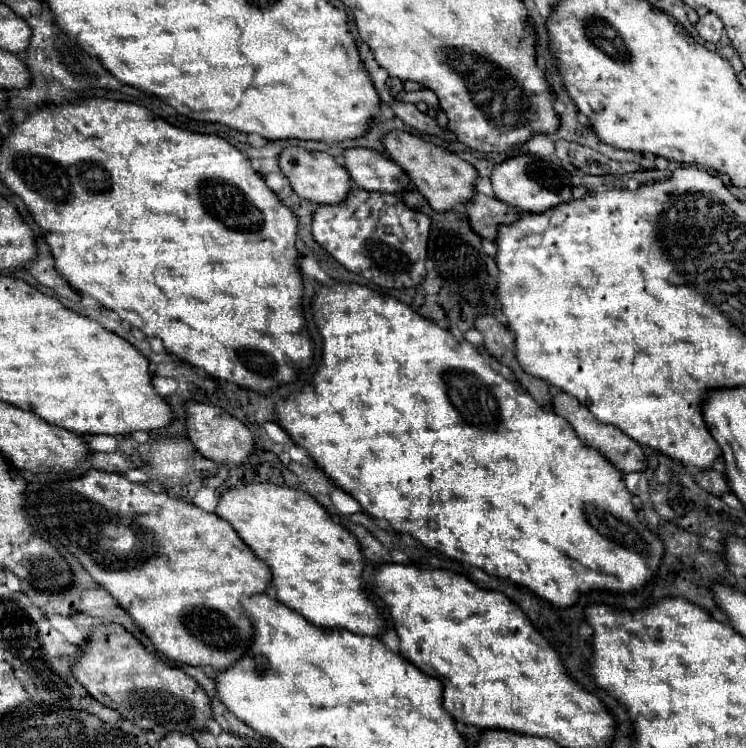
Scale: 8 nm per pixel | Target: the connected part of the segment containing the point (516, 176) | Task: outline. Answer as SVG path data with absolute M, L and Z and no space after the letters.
M530 154L514 156L514 158L508 158L506 162L498 164L494 168L490 180L494 186L494 194L500 202L518 206L522 212L530 212L530 214L542 214L542 212L550 210L552 206L572 200L572 188L574 188L572 174L558 162L540 160Z

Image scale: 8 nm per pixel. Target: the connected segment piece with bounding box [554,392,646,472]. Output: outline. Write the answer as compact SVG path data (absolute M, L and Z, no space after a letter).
M556 394L556 402L554 402L554 412L560 414L562 418L566 418L572 428L576 430L576 434L580 436L580 440L600 452L604 452L604 456L614 462L614 466L618 466L622 472L644 472L646 470L646 458L642 452L642 446L638 442L634 442L632 438L628 438L626 434L622 434L620 428L612 426L612 424L602 424L594 418L594 414L586 408L580 406L580 402L568 394Z

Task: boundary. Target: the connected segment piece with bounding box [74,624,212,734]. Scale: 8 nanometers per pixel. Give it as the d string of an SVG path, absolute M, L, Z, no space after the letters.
M106 624L94 628L88 646L82 648L78 664L74 664L74 672L78 682L90 690L90 694L104 706L118 710L124 718L134 722L144 730L162 730L162 732L206 732L208 720L212 720L212 700L202 686L196 684L186 672L162 660L156 652L146 650L130 632L126 632L120 624Z

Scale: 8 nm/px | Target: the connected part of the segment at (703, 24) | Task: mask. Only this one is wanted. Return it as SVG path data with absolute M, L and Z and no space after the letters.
M708 12L708 14L700 16L700 20L696 22L696 30L698 30L698 34L700 34L706 42L720 42L724 24L722 24L722 20L720 20L716 14Z

